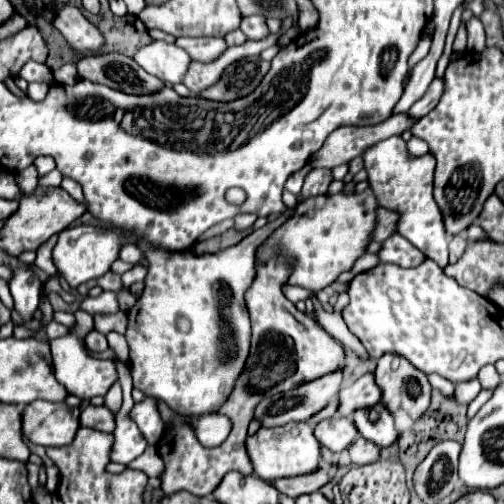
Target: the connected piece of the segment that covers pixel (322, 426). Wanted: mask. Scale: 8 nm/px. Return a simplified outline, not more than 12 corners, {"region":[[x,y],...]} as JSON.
{"region":[[327,418],[315,426],[317,440],[345,452],[359,438],[349,418]]}

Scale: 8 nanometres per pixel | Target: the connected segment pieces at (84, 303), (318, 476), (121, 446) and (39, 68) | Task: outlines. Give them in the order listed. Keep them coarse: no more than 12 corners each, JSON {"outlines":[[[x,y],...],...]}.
{"outlines":[[[103,292],[97,298],[83,298],[79,310],[89,314],[115,314],[117,294]],[[323,468],[309,476],[271,482],[281,494],[297,498],[317,492],[329,476]],[[117,416],[111,462],[129,464],[147,448],[137,424]],[[27,62],[21,78],[27,82],[55,84],[47,64]]]}

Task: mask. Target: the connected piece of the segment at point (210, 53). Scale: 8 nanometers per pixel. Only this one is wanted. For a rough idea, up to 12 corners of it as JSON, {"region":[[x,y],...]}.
{"region":[[177,38],[195,62],[213,62],[227,50],[223,38]]}

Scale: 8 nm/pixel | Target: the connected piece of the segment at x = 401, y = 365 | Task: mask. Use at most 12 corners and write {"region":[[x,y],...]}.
{"region":[[397,354],[379,358],[381,404],[419,420],[427,376]]}

